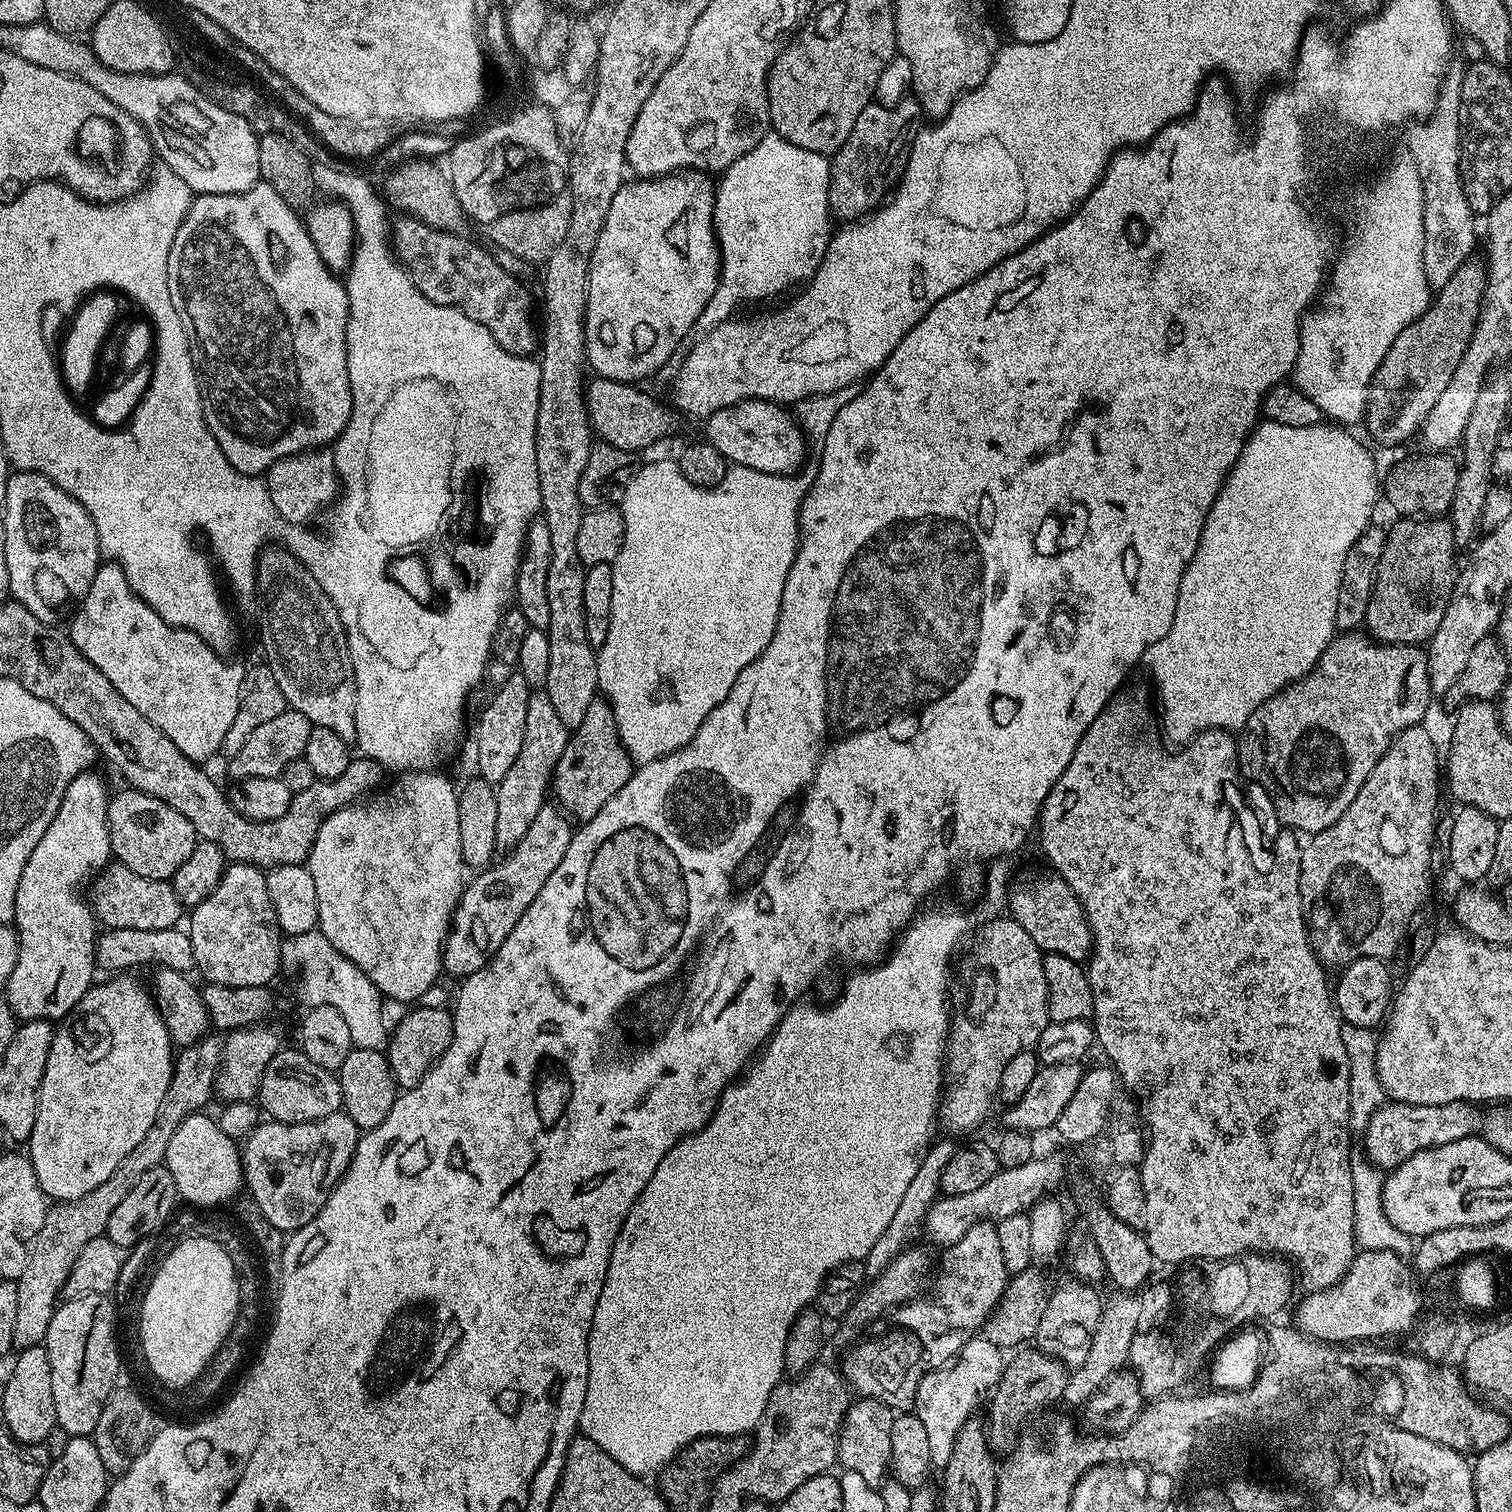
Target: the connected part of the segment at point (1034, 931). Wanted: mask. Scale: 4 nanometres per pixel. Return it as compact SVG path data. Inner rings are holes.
M1045 870L1041 876L1032 876L1014 888L1007 893L1006 905L1012 911L1009 912L1011 919L1016 920L1018 926L1030 934L1030 938L1034 938L1034 946L1038 946L1045 954L1053 952L1062 954L1062 958L1081 962L1089 959L1092 952L1092 931L1084 916L1082 902L1078 902L1074 890L1066 886L1061 876Z

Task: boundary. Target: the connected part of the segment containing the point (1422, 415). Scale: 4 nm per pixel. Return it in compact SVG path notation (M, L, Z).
M1483 259L1462 262L1450 282L1435 293L1428 309L1394 338L1394 346L1386 354L1368 392L1366 425L1378 443L1400 444L1411 436L1413 439L1424 427L1434 402L1450 386L1450 378L1454 378L1454 370L1458 370L1458 362L1462 362L1462 354L1466 354L1466 346L1472 341L1487 285L1488 269Z

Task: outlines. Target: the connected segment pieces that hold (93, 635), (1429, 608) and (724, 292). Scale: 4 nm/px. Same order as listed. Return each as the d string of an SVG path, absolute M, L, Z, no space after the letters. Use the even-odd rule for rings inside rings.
M111 562L101 563L94 574L94 582L90 582L90 590L79 601L76 613L72 616L72 625L66 631L76 649L86 657L162 734L166 734L178 746L186 758L195 762L205 762L215 752L224 747L226 730L230 730L230 722L234 722L234 714L240 709L240 691L244 681L245 665L235 664L232 660L223 660L217 649L211 648L197 632L185 628L176 628L166 623L150 605L138 598L126 582L126 574L118 565Z
M1445 517L1397 521L1385 535L1364 626L1377 643L1418 646L1432 638L1443 620L1458 573L1458 545L1452 523Z
M771 130L754 150L742 154L738 162L722 173L720 184L718 180L715 185L716 201L712 211L712 226L716 229L716 243L720 245L720 281L696 323L701 333L723 324L739 304L776 296L791 284L807 281L816 273L834 235L834 217L828 206L831 177L829 157L814 154L814 150L802 150L802 146L786 142L786 138Z

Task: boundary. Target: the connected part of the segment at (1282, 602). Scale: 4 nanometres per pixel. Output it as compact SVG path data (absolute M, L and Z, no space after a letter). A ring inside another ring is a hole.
M1264 420L1257 423L1256 429L1245 440L1242 454L1228 472L1224 488L1206 518L1198 550L1182 574L1182 582L1178 586L1178 606L1174 610L1170 634L1166 634L1162 642L1149 644L1142 661L1143 667L1148 667L1156 683L1156 696L1160 699L1160 712L1164 715L1164 732L1176 743L1173 745L1183 746L1197 734L1209 730L1243 729L1250 714L1259 710L1271 696L1311 672L1318 658L1322 658L1326 646L1337 635L1336 611L1342 566L1346 562L1346 554L1350 554L1350 546L1354 546L1354 542L1358 542L1361 534L1373 523L1376 495L1379 497L1382 492L1381 481L1376 481L1375 458L1348 432L1351 431L1347 427L1332 422L1321 422L1314 426L1282 426L1273 420Z

